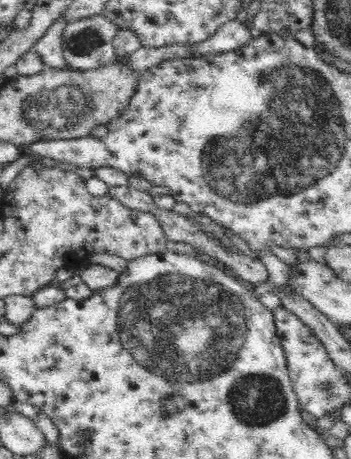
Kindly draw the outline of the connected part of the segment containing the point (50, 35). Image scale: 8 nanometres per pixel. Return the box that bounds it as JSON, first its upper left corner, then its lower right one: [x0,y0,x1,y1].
[33,22,77,71]

